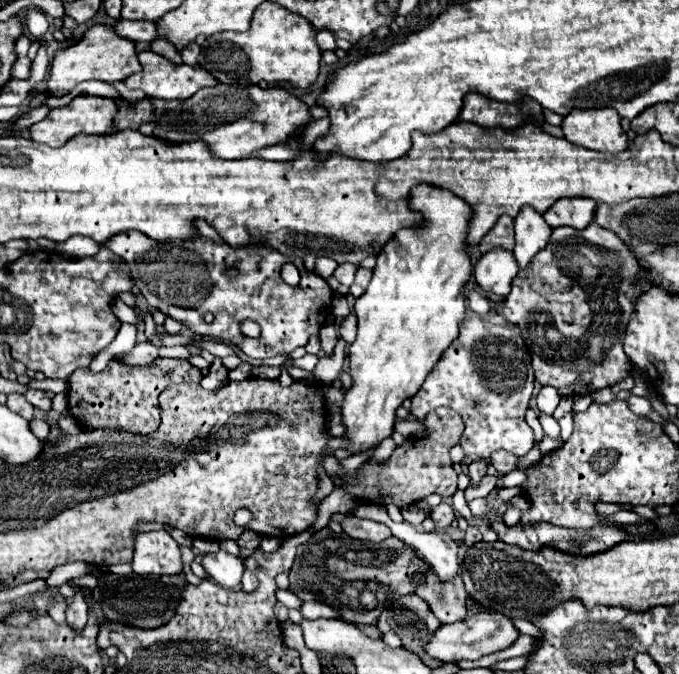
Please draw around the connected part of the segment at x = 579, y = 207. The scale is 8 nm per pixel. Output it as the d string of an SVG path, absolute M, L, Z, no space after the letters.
M568 198L568 200L556 200L548 212L544 212L544 220L550 226L570 226L576 230L584 230L596 212L594 200L584 198Z

